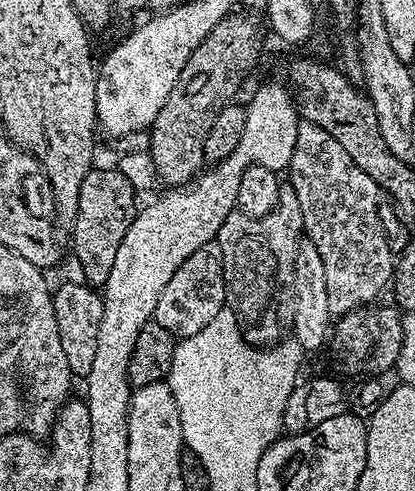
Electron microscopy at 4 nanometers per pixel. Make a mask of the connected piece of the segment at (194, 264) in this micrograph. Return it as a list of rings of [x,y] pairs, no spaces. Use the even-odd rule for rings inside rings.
[[[217,241],[206,243],[176,270],[172,280],[164,286],[154,311],[155,323],[164,326],[175,337],[185,338],[198,334],[216,315],[226,308],[223,255]]]

